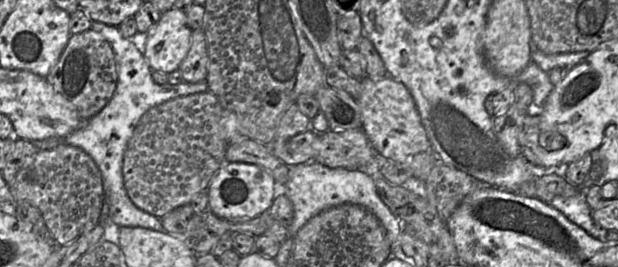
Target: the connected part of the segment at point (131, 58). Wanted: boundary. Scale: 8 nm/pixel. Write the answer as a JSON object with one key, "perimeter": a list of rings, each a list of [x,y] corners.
{"perimeter":[[[93,21],[91,29],[100,33],[111,45],[118,71],[116,90],[107,105],[95,116],[83,121],[83,125],[63,137],[64,143],[81,148],[99,168],[108,206],[108,219],[119,227],[142,227],[166,232],[157,218],[136,207],[127,195],[123,181],[123,160],[127,145],[141,117],[152,107],[171,99],[206,92],[208,86],[179,86],[157,84],[152,78],[152,69],[144,54],[126,38],[119,27]]]}

